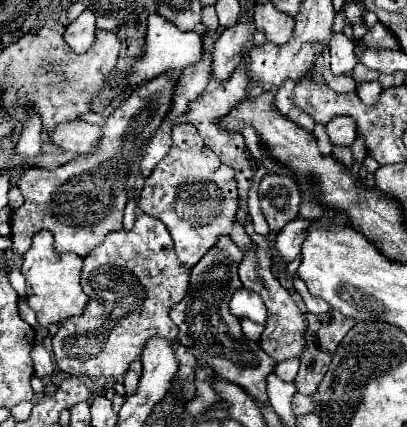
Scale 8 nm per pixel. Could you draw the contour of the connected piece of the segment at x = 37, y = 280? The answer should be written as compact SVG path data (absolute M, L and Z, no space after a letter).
M39 231L33 235L33 243L29 251L23 255L23 265L21 273L27 281L27 303L29 307L37 313L37 339L47 337L47 325L51 323L61 323L69 317L77 317L83 313L87 295L83 293L79 285L79 273L81 273L83 259L75 253L57 253L51 245L51 233L49 231Z

